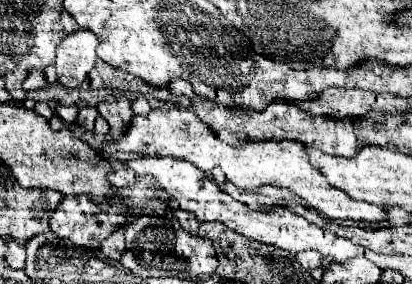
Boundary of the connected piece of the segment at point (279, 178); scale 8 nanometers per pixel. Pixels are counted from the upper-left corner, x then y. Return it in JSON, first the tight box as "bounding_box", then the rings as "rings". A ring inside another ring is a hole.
{"bounding_box":[102,106,388,225],"rings":[[[172,106],[172,108],[152,110],[148,118],[134,116],[128,132],[122,138],[104,144],[102,160],[128,162],[140,156],[158,156],[158,158],[172,156],[178,160],[188,160],[204,172],[210,172],[214,166],[220,166],[226,178],[242,190],[252,190],[264,184],[272,184],[296,194],[302,202],[306,202],[308,206],[312,206],[314,210],[318,210],[320,214],[332,220],[352,220],[367,225],[382,224],[388,220],[388,214],[382,208],[372,206],[368,202],[358,202],[348,194],[344,194],[340,188],[332,186],[324,178],[324,174],[310,162],[304,146],[306,144],[292,140],[268,140],[258,144],[250,142],[244,144],[242,148],[234,148],[224,144],[216,136],[216,132],[212,132],[212,128],[208,128],[208,124],[204,124],[192,110]]]}

